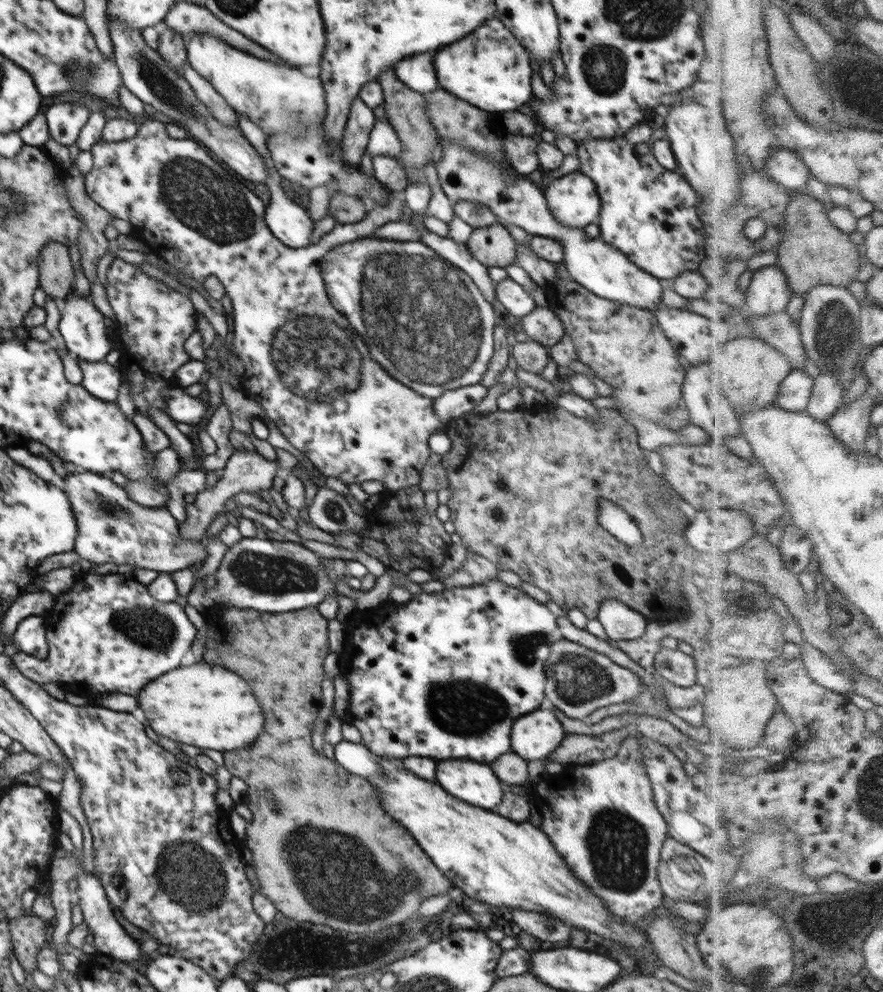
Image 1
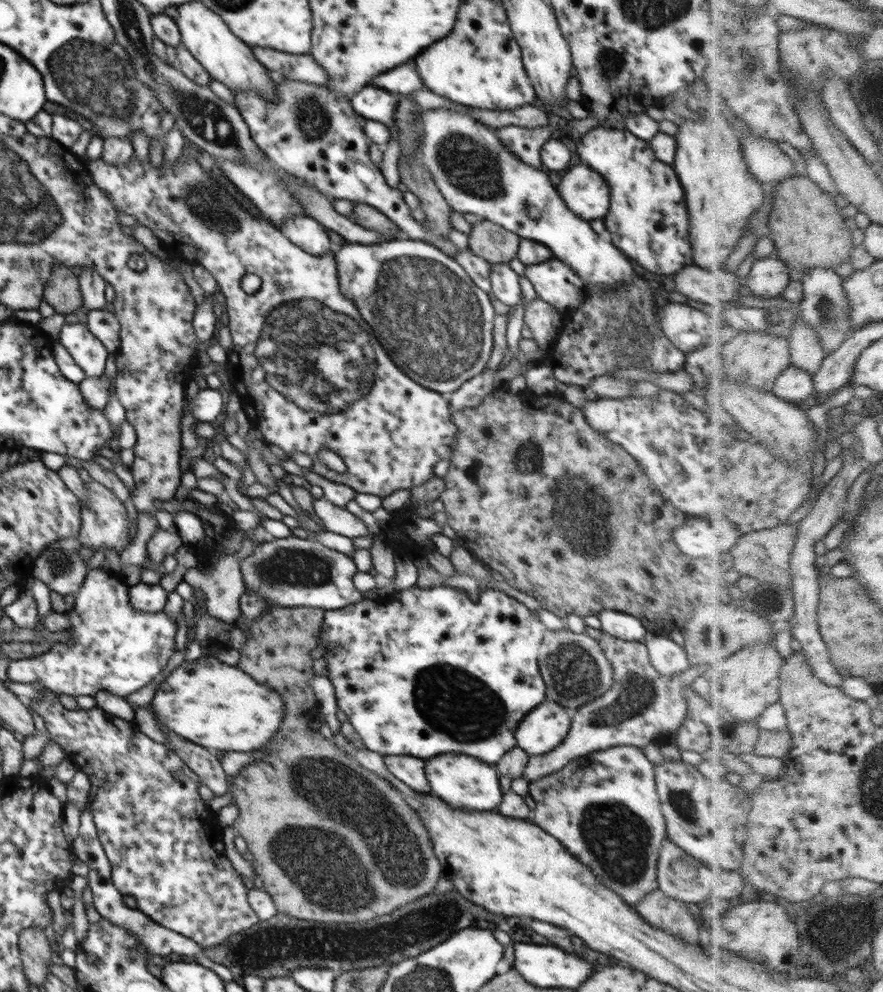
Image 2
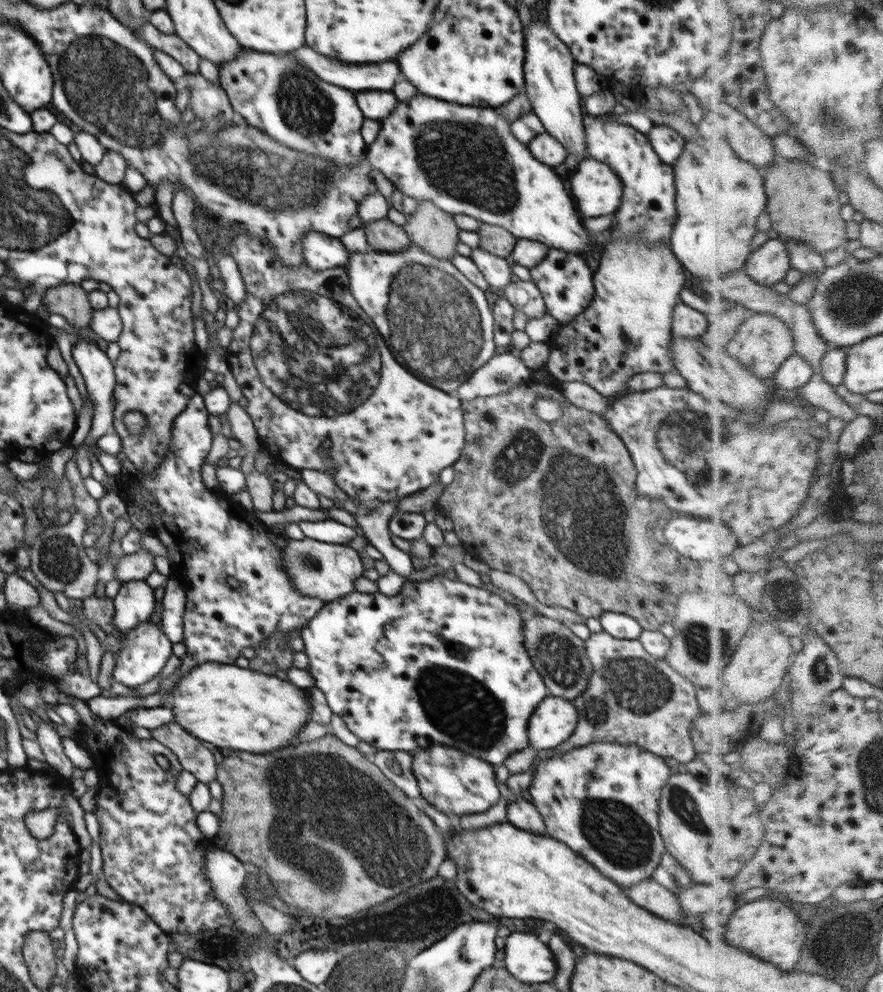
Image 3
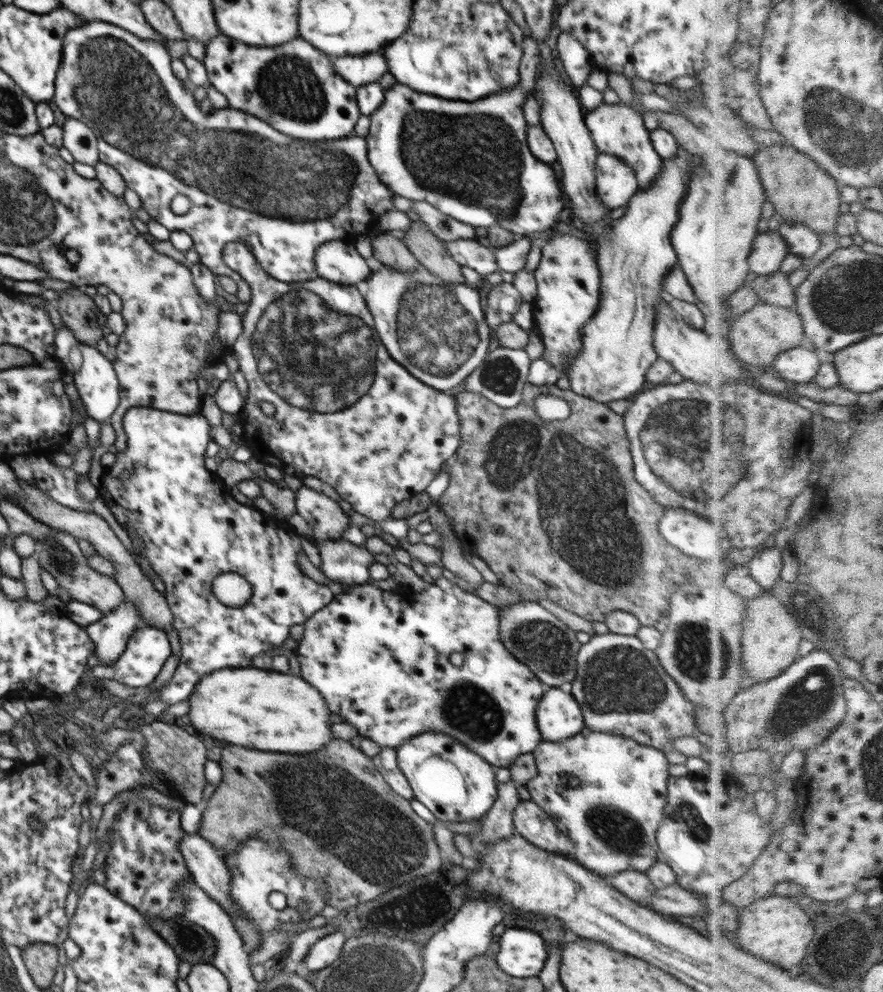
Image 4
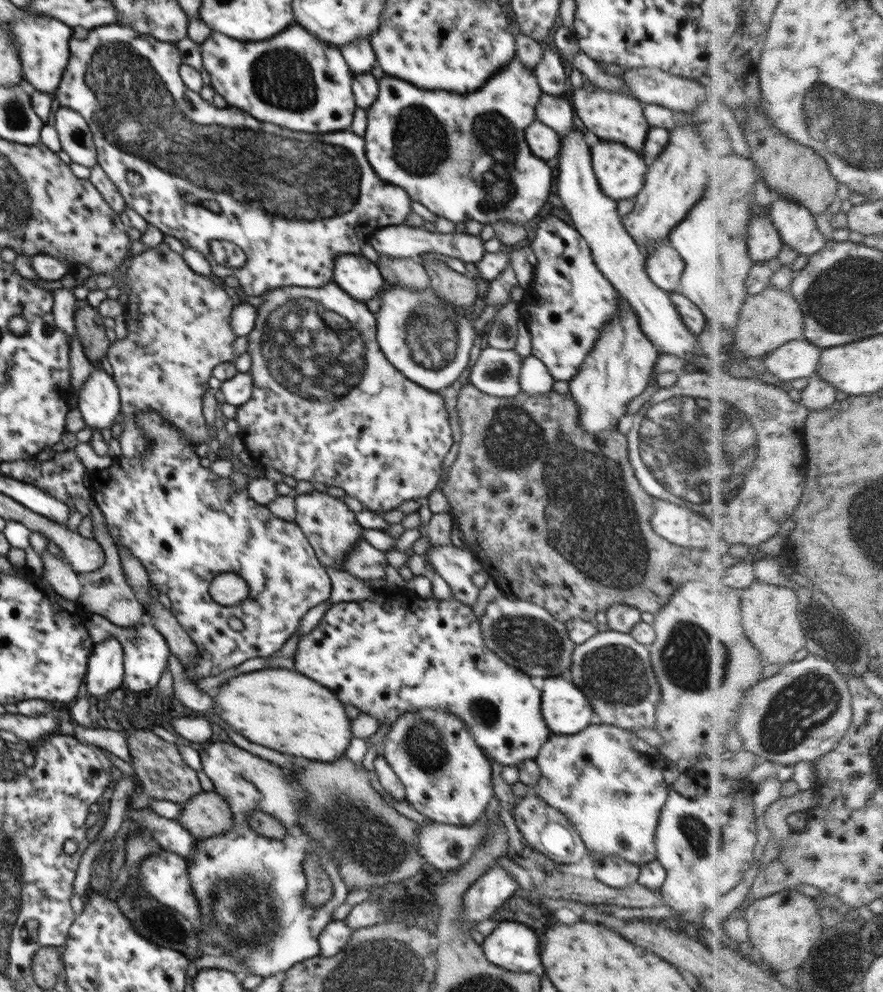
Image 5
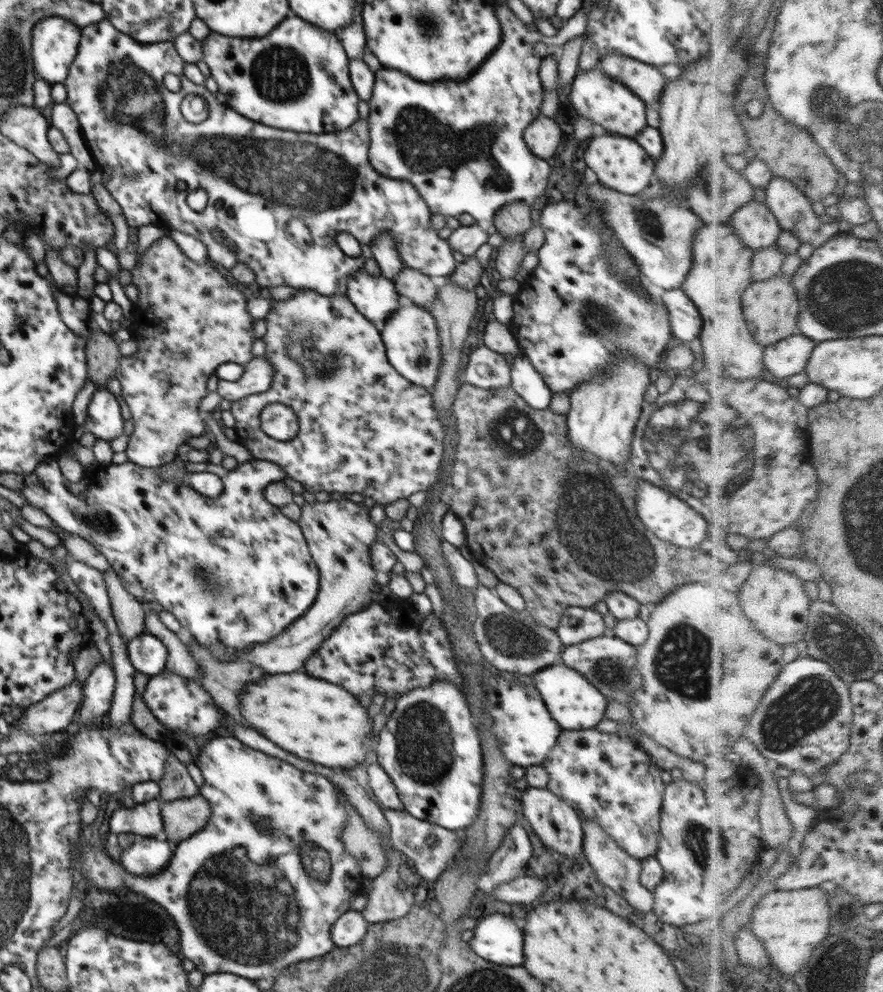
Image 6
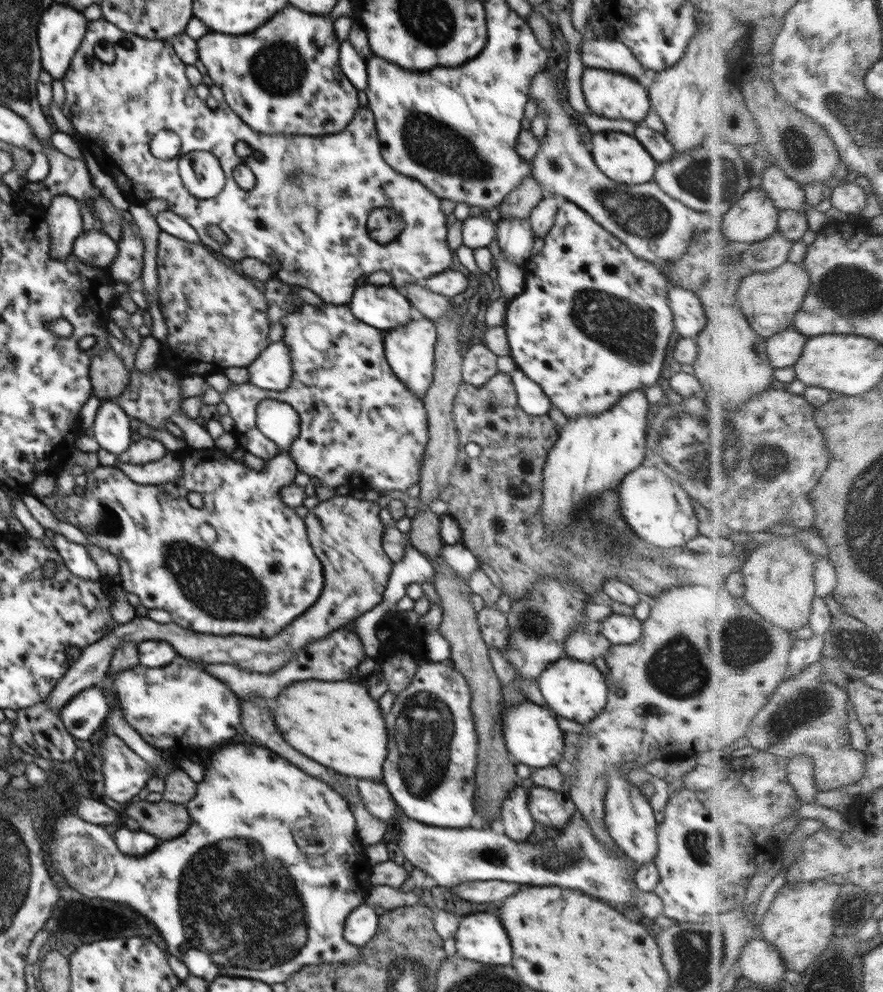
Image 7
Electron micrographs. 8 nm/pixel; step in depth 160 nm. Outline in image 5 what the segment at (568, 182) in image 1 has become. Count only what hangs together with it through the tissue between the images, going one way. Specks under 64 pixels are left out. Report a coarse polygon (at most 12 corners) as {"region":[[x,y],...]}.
{"region":[[592,139],[593,172],[604,195],[637,197],[648,174],[643,154]]}

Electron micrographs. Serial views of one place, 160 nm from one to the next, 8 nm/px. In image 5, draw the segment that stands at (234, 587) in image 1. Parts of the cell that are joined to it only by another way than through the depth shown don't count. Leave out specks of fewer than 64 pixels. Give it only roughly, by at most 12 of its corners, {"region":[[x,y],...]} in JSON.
{"region":[[360,539],[343,570],[369,580],[385,576],[385,551]]}

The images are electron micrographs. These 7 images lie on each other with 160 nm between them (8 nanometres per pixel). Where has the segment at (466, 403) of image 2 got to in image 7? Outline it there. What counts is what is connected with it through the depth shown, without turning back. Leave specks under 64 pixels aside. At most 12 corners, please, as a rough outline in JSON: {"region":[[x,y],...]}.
{"region":[[483,342],[465,347],[462,380],[481,387],[499,373]]}

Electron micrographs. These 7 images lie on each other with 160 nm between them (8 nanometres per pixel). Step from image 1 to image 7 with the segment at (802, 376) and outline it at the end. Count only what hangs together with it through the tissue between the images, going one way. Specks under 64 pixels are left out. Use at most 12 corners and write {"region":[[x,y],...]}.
{"region":[[798,328],[767,339],[775,368],[796,366],[809,336]]}

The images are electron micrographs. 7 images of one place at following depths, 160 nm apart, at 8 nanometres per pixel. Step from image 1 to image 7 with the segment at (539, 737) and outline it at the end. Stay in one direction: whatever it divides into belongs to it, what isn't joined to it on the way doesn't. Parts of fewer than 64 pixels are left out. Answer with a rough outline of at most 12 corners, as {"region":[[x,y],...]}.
{"region":[[558,659],[537,685],[558,716],[586,724],[609,688],[590,662]]}

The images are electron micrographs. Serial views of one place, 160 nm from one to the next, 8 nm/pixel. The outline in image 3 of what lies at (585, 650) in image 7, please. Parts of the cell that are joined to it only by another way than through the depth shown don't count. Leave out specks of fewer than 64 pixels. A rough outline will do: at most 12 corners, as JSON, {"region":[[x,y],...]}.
{"region":[[638,640],[585,641],[574,734],[697,767],[695,684]]}

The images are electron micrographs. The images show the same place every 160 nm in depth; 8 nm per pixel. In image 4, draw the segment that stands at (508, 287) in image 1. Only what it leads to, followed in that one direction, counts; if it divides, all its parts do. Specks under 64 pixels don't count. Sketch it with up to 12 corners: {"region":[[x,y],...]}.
{"region":[[475,239],[446,240],[462,269],[482,278],[498,271],[490,246]]}

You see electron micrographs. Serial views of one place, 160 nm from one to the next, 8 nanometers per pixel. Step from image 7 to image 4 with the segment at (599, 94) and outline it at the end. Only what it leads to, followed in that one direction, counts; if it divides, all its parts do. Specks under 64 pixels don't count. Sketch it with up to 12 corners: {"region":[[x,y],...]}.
{"region":[[602,103],[585,114],[599,153],[624,161],[637,191],[662,173],[642,113]]}

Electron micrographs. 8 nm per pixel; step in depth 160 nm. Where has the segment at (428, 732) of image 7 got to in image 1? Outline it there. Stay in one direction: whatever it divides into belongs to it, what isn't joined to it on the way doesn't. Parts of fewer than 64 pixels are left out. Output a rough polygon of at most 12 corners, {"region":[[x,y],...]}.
{"region":[[438,762],[438,784],[486,810],[505,785],[488,763]]}

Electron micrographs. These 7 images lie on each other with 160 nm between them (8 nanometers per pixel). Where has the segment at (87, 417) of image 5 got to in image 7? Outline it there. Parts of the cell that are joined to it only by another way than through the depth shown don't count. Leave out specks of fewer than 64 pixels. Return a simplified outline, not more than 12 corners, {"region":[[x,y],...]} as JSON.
{"region":[[102,401],[92,425],[104,450],[122,454],[132,443],[131,417]]}

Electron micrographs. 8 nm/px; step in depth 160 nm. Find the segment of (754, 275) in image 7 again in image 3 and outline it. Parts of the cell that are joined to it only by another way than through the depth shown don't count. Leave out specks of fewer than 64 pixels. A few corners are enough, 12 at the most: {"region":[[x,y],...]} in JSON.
{"region":[[751,313],[729,353],[761,379],[776,378],[796,352],[775,314]]}

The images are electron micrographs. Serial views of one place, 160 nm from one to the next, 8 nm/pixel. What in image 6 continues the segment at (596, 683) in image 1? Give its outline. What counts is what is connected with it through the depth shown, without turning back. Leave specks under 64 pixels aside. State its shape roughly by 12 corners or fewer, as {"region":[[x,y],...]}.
{"region":[[478,584],[473,633],[499,672],[558,663],[555,630]]}

